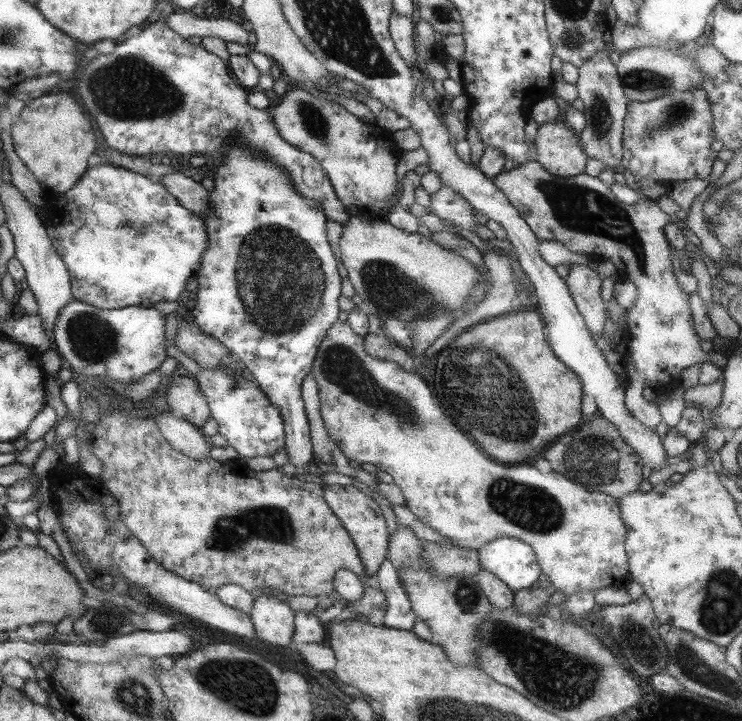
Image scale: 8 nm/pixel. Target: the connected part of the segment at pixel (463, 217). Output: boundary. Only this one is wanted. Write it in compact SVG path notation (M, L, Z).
M441 183L439 189L430 194L430 212L463 230L474 232L474 209L459 195L450 186Z

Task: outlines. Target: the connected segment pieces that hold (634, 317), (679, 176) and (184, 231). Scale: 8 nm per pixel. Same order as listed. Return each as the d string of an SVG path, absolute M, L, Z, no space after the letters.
M527 161L507 171L499 171L492 182L507 196L509 203L521 214L521 218L528 223L539 241L559 241L568 251L576 252L581 256L593 256L597 261L609 260L612 262L622 279L627 279L636 286L634 305L626 310L627 320L623 327L619 344L621 345L621 366L626 372L627 386L625 394L625 408L639 424L649 430L655 430L661 423L659 409L654 401L645 400L641 396L643 388L657 388L663 394L671 393L675 386L680 387L679 376L684 368L693 367L707 360L714 359L711 355L701 352L697 344L697 336L691 322L691 312L687 304L685 291L677 284L673 274L673 266L669 260L669 244L663 234L663 226L670 221L665 214L650 199L640 200L627 206L617 202L609 187L603 185L597 177L586 174L575 176L553 175L546 171L537 161Z
M694 86L689 90L673 91L665 96L654 98L647 102L627 101L627 113L624 117L624 154L622 154L622 169L627 168L636 178L652 178L663 186L668 186L675 180L691 180L700 178L712 172L713 153L711 152L712 113L709 108L706 89Z
M97 165L89 168L88 172L80 177L80 180L73 185L72 189L60 193L59 197L60 199L57 204L53 206L53 209L49 209L47 215L45 215L44 225L47 227L48 237L51 239L56 253L60 255L64 261L64 265L68 269L68 274L71 278L72 298L75 300L89 303L91 306L103 310L125 308L126 306L143 306L149 308L159 301L173 302L181 294L185 282L189 278L195 277L198 270L200 270L202 254L206 252L209 245L205 222L199 220L195 216L195 213L191 214L188 208L181 206L180 202L177 202L177 199L172 194L169 194L161 182L121 167Z

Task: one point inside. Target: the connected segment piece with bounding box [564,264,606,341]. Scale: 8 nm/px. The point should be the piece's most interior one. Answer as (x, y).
(583, 283)

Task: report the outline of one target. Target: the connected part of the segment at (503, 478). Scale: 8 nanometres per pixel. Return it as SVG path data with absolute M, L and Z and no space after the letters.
M347 321L333 322L331 328L325 333L324 340L316 352L316 360L312 364L312 375L318 384L318 399L320 403L320 418L327 432L327 437L335 443L335 446L347 457L359 463L373 464L375 468L383 471L393 479L393 484L399 487L404 498L404 505L425 525L432 528L435 533L443 536L451 545L460 546L461 548L469 548L478 550L483 545L495 541L497 538L515 538L533 549L536 555L537 564L540 566L540 574L545 575L552 584L552 587L564 594L571 596L578 592L586 590L597 590L603 587L613 587L613 584L623 584L623 576L627 574L627 557L623 550L623 540L627 538L627 524L623 521L620 514L620 506L618 498L600 492L588 492L587 489L581 487L579 483L571 482L567 478L563 478L557 472L547 472L547 474L539 474L537 468L530 466L501 466L491 462L487 456L483 456L479 452L479 448L465 438L465 434L461 434L461 430L449 420L445 418L443 410L435 404L435 398L431 394L431 390L427 388L427 384L415 376L415 373L403 372L399 365L393 368L393 362L381 359L375 359L369 355L363 347L363 339L360 335L352 330Z

